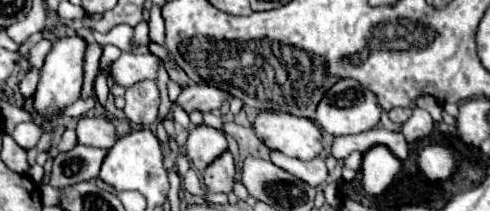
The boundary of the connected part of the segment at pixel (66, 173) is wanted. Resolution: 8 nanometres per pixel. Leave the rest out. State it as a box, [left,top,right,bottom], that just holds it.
[50,144,106,188]

